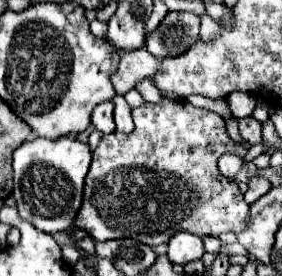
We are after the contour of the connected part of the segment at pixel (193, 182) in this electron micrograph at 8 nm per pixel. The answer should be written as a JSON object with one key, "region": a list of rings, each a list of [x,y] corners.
{"region":[[[164,99],[158,105],[148,103],[144,107],[132,109],[132,115],[136,129],[130,135],[116,131],[102,135],[100,145],[92,153],[94,165],[90,165],[90,173],[84,181],[82,209],[78,209],[78,217],[74,219],[76,227],[84,229],[94,241],[128,237],[150,247],[168,243],[178,231],[190,231],[200,237],[218,237],[222,233],[240,233],[248,227],[250,207],[246,205],[238,185],[226,181],[218,171],[218,157],[236,151],[240,151],[240,157],[244,157],[246,149],[228,137],[224,119],[218,113],[198,109],[188,101],[180,103]]]}

